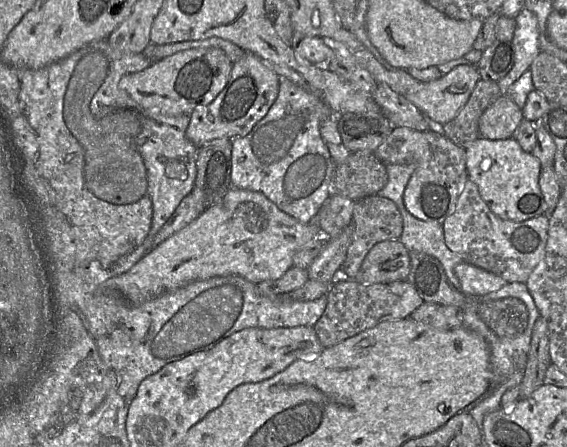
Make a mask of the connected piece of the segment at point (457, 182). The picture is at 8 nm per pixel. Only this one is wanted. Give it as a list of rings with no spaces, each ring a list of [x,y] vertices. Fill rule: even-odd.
[[[398,127],[393,128],[374,154],[385,165],[412,164],[415,166],[403,195],[405,208],[414,217],[442,224],[453,213],[457,198],[468,179],[464,147],[438,133]]]

